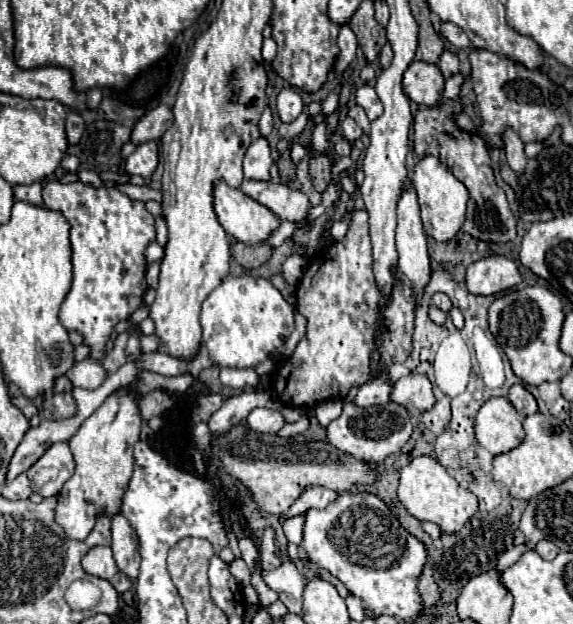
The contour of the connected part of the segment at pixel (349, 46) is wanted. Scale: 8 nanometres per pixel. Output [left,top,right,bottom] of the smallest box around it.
[334,25,358,75]

